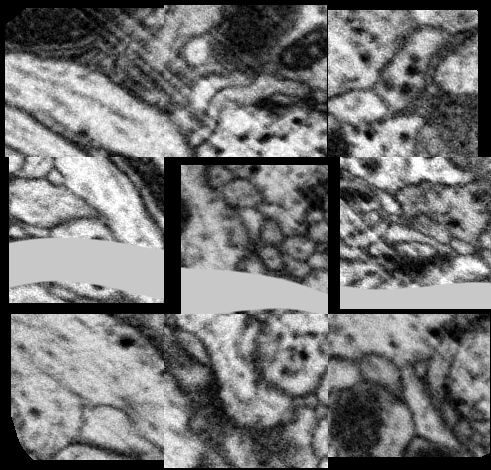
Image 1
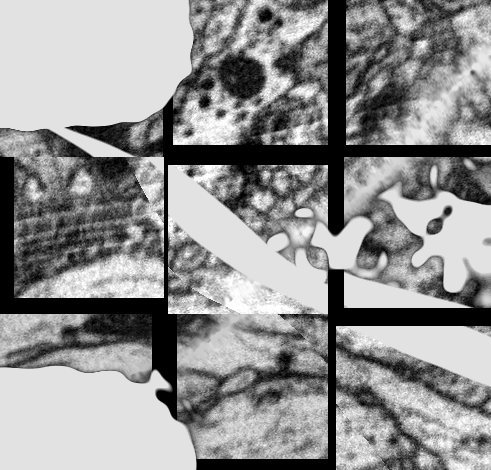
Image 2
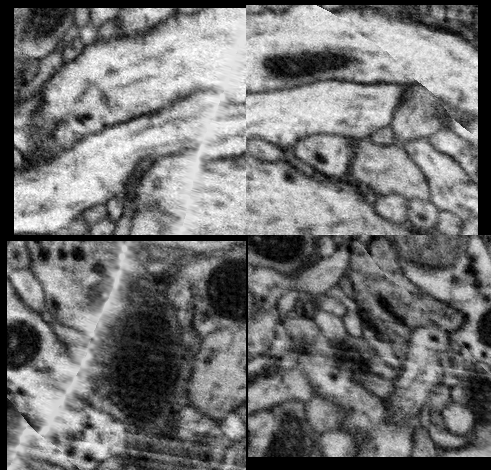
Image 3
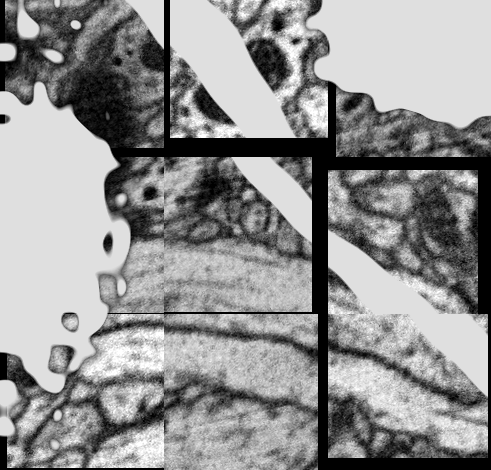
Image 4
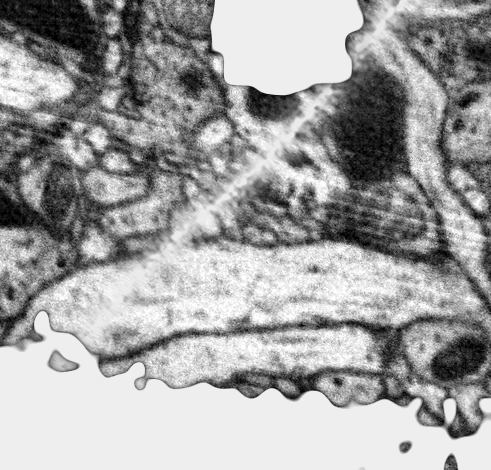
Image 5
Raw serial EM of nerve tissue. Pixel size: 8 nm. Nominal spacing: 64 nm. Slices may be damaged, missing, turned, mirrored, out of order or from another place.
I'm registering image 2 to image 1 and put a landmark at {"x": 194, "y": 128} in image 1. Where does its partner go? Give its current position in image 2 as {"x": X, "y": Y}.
{"x": 143, "y": 242}

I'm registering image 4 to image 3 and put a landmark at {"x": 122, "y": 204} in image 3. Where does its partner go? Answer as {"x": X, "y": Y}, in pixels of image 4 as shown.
{"x": 376, "y": 437}

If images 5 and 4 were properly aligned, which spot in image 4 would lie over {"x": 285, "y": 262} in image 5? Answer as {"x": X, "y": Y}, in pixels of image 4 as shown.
{"x": 181, "y": 257}

